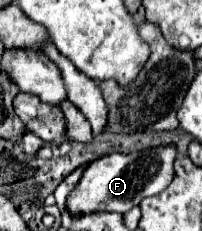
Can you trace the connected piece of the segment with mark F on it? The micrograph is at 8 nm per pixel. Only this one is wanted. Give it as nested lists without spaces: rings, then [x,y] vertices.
[[[166,144],[160,148],[146,148],[140,152],[130,154],[106,154],[100,160],[94,160],[80,178],[80,184],[68,196],[68,212],[82,214],[82,212],[118,212],[124,214],[132,206],[138,206],[140,200],[148,196],[160,194],[174,176],[174,160],[176,160],[176,146]]]

